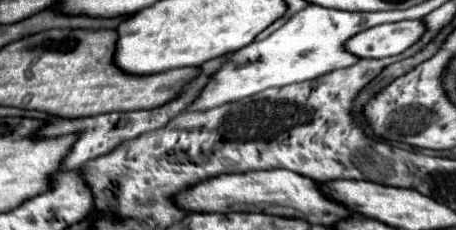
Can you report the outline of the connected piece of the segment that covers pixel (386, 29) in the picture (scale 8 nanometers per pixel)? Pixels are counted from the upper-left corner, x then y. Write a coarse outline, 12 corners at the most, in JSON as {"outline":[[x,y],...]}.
{"outline":[[423,21],[371,27],[349,39],[361,59],[407,51],[427,31]]}

